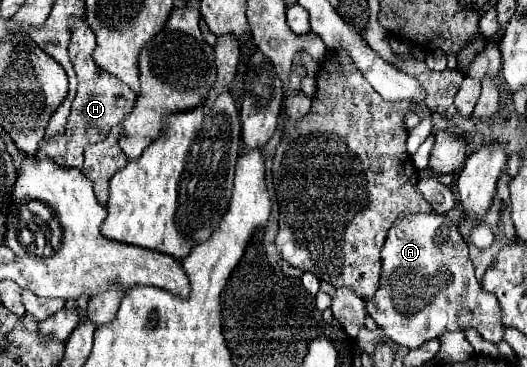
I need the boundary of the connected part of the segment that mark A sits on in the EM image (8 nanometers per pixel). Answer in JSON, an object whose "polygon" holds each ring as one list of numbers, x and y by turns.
{"polygon":[[408,214,398,218,388,232,386,244,382,248,382,278,380,290,366,302,368,316,386,332,390,340,406,348,418,348,424,342,438,338,446,330,462,330,462,328,476,328,480,336,488,342,500,342,504,336,504,326,500,320,498,300,482,290,474,276,474,266,468,256,468,244,460,236,458,228,452,224,450,218,442,214]]}

